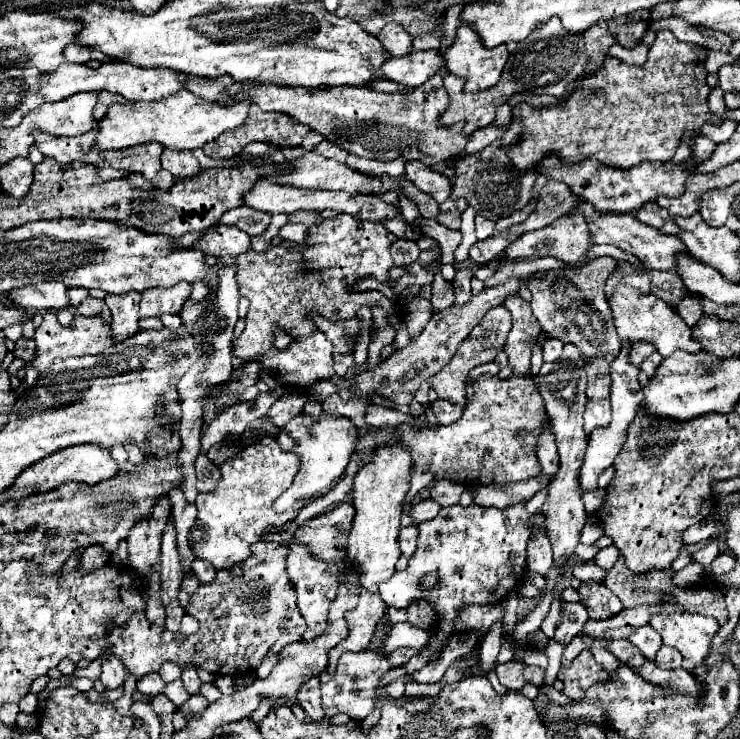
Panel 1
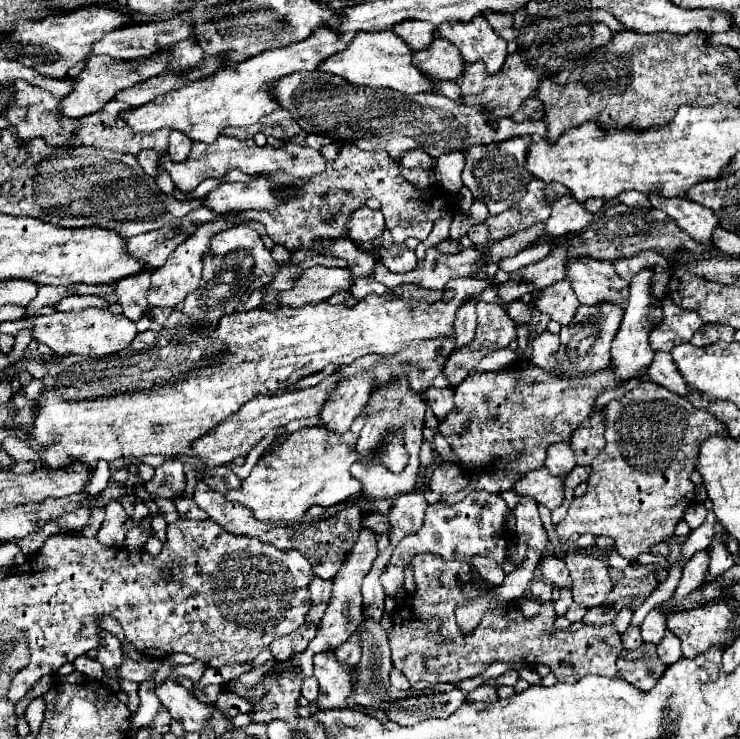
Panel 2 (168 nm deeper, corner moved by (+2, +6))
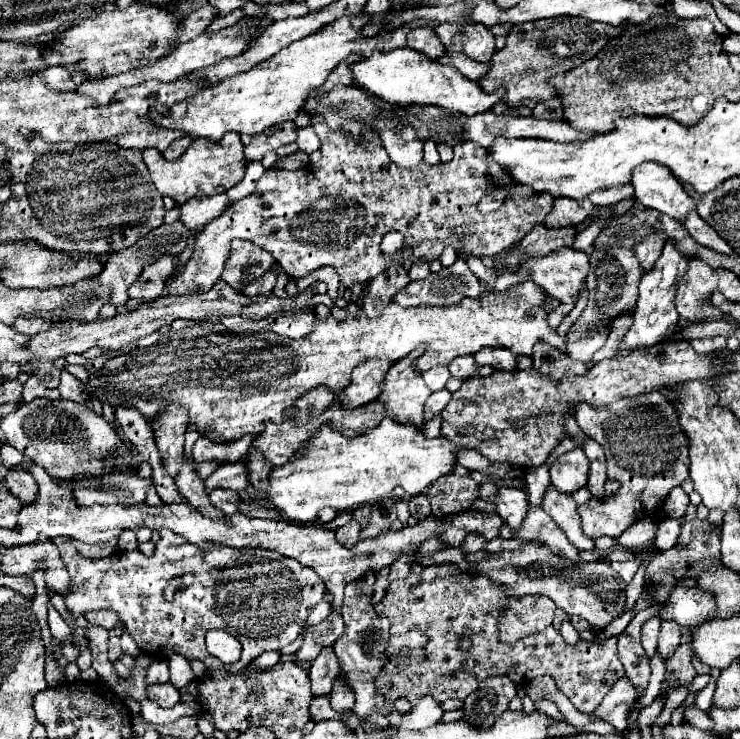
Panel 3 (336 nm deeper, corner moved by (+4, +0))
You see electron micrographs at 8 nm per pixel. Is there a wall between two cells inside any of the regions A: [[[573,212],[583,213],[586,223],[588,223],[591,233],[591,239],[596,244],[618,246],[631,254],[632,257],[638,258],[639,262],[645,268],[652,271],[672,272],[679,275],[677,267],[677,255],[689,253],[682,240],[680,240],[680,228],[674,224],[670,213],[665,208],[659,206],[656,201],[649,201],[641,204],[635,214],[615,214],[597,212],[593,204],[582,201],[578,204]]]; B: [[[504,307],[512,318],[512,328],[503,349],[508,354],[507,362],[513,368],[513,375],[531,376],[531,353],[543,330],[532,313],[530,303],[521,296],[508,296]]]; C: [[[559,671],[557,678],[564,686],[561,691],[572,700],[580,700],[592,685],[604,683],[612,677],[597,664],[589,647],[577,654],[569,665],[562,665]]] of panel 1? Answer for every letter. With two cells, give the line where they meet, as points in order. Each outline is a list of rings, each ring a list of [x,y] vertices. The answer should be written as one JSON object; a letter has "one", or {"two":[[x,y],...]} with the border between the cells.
{"A":{"two":[[634,214],[643,223],[655,227],[661,233],[677,235],[679,237]]},"B":"one","C":"one"}

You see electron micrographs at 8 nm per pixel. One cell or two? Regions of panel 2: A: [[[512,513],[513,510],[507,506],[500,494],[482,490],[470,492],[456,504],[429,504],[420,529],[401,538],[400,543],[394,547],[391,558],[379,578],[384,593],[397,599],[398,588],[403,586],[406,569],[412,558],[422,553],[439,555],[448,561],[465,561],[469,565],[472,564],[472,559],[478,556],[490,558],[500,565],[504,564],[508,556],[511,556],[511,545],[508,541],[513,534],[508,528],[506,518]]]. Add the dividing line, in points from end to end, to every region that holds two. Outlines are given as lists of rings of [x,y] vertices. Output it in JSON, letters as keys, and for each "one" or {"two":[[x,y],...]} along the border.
{"A":"one"}

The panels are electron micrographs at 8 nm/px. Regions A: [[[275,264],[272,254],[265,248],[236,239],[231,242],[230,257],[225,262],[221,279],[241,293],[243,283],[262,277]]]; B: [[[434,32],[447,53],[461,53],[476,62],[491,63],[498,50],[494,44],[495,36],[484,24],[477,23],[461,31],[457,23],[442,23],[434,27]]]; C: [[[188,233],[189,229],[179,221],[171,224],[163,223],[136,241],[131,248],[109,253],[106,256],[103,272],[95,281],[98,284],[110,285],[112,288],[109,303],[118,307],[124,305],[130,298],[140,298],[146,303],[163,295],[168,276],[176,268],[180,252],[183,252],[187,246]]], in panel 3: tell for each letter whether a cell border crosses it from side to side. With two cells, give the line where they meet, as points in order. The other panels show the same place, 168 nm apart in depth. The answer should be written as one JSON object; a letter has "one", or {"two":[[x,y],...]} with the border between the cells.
{"A":"one","B":"one","C":{"two":[[178,254],[164,253],[157,259],[145,264],[127,289],[127,296],[129,298]]}}

